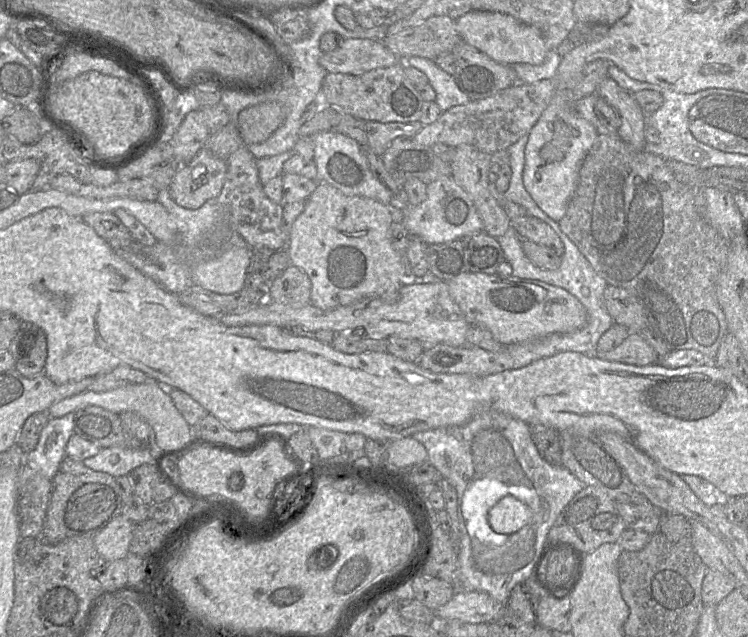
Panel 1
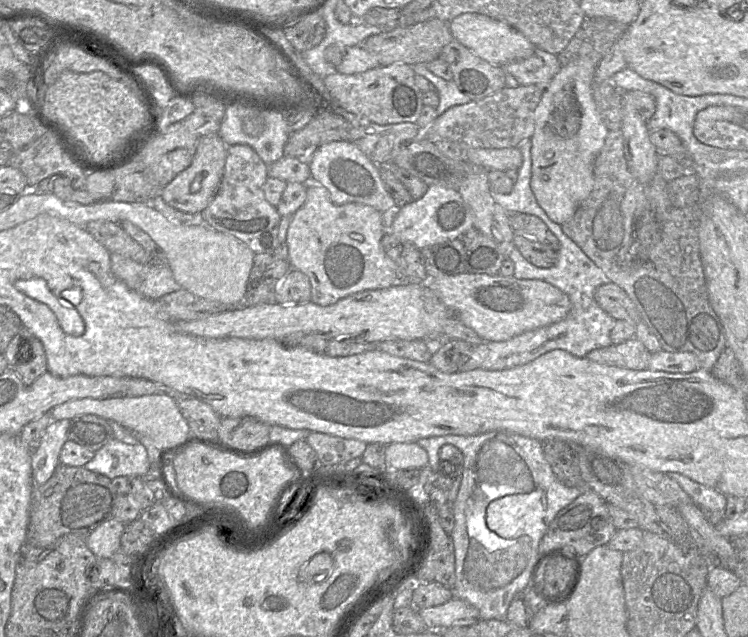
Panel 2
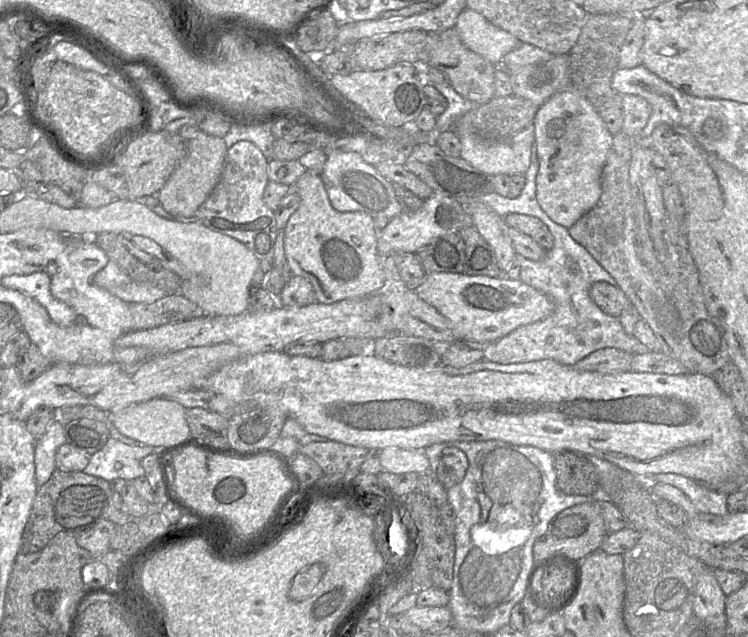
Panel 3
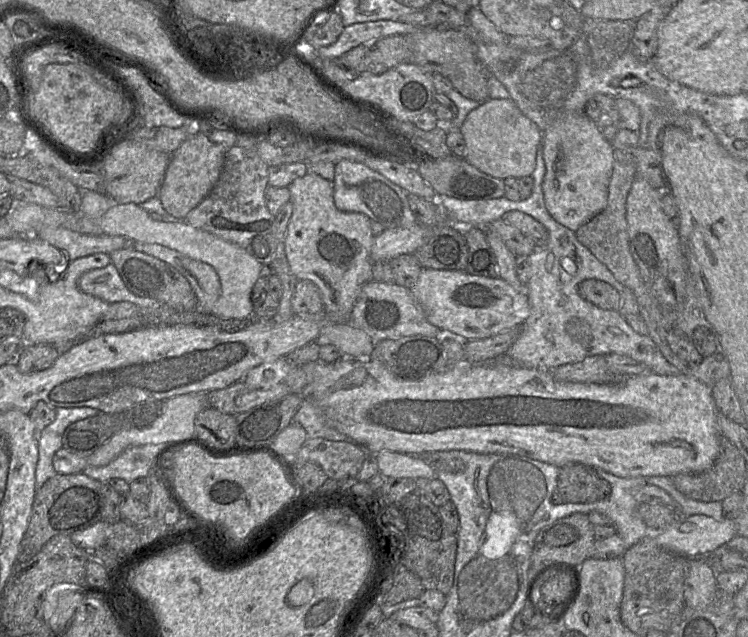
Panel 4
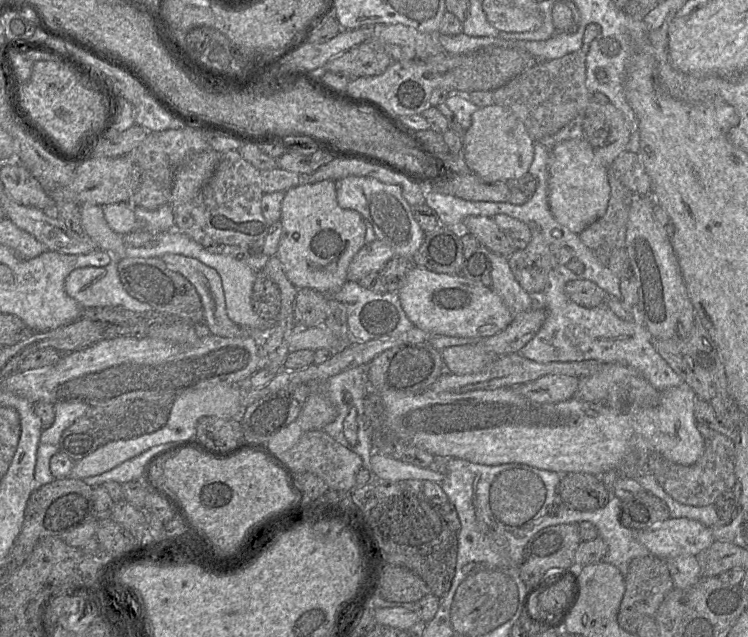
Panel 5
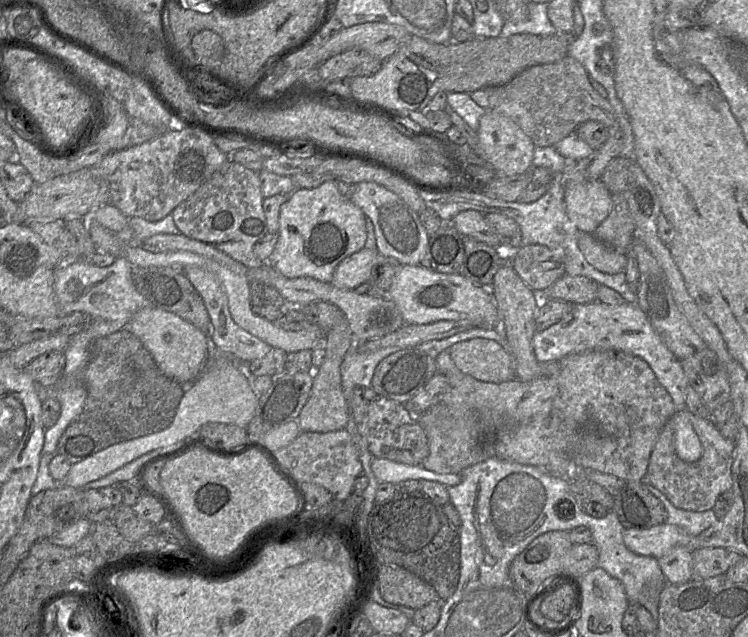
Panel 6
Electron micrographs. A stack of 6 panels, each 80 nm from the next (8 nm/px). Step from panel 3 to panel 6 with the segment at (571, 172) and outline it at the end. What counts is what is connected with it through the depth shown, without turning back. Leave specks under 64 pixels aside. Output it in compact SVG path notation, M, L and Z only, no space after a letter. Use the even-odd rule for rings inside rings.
M600 179L566 182L564 203L577 229L593 233L610 213L612 194Z

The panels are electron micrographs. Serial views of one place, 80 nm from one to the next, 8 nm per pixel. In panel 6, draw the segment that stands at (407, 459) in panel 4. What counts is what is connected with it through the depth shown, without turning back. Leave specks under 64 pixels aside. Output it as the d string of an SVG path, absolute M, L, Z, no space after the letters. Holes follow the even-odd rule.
M380 457L372 459L371 468L379 483L398 484L405 480L429 480L449 487L461 481L460 473L440 474L427 470L422 465L410 466Z

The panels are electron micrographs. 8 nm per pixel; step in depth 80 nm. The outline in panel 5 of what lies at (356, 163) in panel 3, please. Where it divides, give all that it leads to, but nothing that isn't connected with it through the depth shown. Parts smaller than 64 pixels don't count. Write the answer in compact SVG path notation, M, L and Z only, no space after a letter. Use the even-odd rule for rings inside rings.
M348 176L335 182L339 206L358 211L372 224L376 239L390 246L395 256L412 260L423 243L426 233L415 219L401 189L367 176Z

